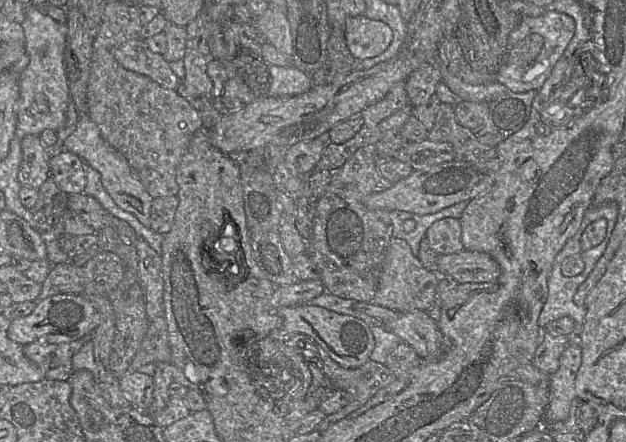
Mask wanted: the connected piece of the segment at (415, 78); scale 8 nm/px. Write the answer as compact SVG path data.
M426 65L415 70L406 80L408 102L414 108L426 103L436 92L441 75L435 65Z

